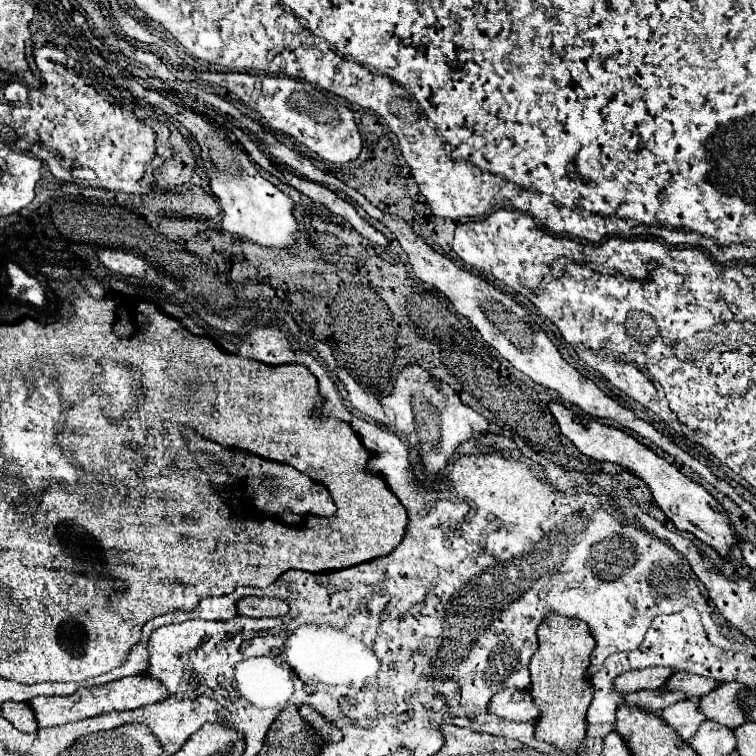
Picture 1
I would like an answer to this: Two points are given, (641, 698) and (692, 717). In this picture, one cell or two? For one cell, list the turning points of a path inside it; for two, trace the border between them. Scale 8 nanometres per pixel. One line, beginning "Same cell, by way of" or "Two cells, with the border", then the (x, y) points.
Two cells, with the border (659, 713), (662, 710), (664, 710), (664, 708), (667, 708), (668, 706), (675, 704), (676, 702), (682, 701), (684, 698)

